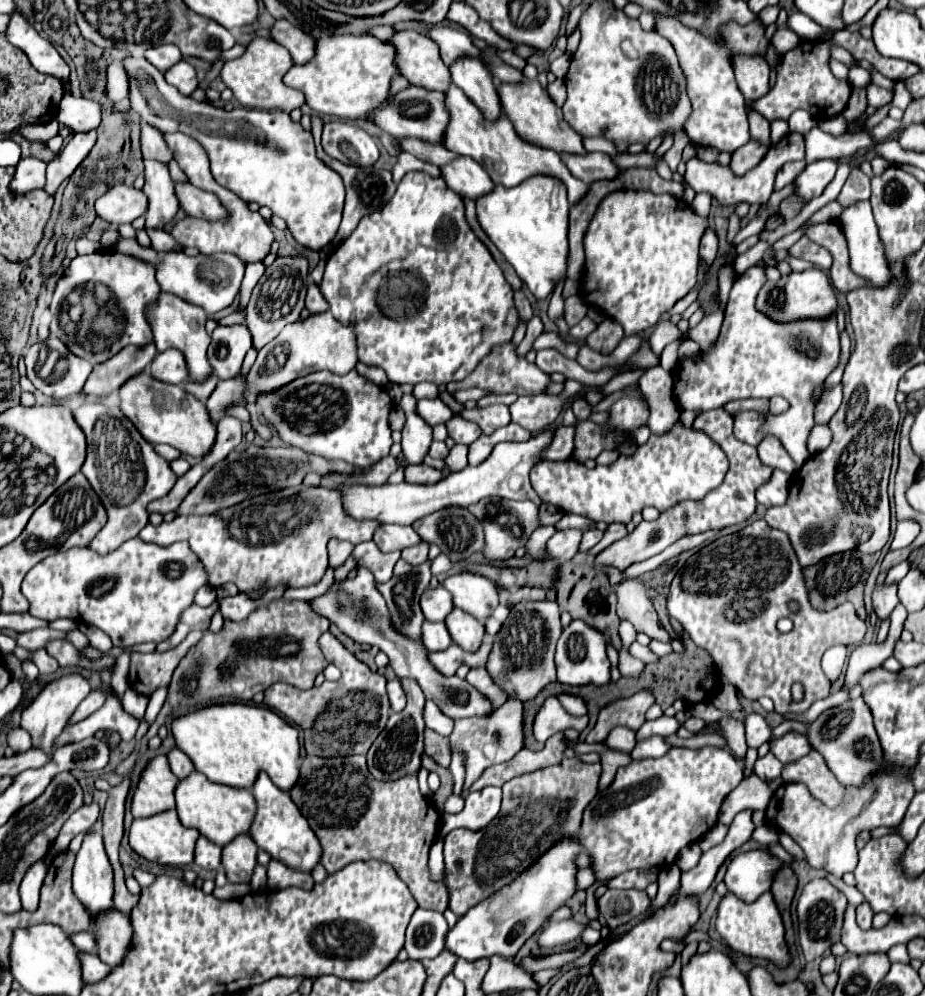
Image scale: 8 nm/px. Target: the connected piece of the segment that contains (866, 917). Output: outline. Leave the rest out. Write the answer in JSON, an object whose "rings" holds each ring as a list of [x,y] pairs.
{"rings":[[[863,903],[857,907],[857,925],[861,929],[869,929],[871,927],[871,919],[873,919],[873,909],[869,907],[869,903]]]}

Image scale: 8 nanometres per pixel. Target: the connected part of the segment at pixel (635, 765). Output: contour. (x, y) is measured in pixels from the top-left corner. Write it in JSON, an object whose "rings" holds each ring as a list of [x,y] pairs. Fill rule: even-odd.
{"rings":[[[675,747],[665,757],[631,761],[629,765],[619,767],[613,783],[607,789],[599,791],[583,813],[579,841],[591,857],[595,881],[601,883],[613,879],[629,869],[649,871],[669,867],[685,845],[701,839],[717,823],[723,799],[741,783],[741,779],[741,765],[725,749],[719,747],[701,747],[699,751]]]}

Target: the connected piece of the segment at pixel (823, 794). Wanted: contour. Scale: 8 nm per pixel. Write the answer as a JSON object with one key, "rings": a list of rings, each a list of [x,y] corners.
{"rings":[[[809,751],[805,757],[793,763],[785,763],[781,777],[785,783],[805,783],[811,795],[831,809],[837,807],[843,799],[843,785],[827,769],[823,757],[817,751]]]}

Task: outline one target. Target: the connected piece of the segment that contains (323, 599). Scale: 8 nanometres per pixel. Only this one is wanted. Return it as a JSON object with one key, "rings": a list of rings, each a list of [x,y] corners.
{"rings":[[[359,567],[355,577],[347,577],[341,583],[333,581],[333,585],[323,595],[311,599],[309,605],[317,615],[329,619],[329,623],[335,623],[355,643],[367,643],[379,647],[389,657],[389,665],[393,667],[395,675],[401,679],[405,677],[415,679],[423,689],[425,697],[435,701],[437,707],[451,719],[473,717],[473,715],[485,717],[491,713],[489,701],[477,689],[473,689],[465,679],[459,679],[457,675],[445,677],[437,669],[433,669],[429,661],[429,651],[425,649],[423,641],[413,641],[411,637],[405,637],[403,633],[397,633],[397,629],[393,629],[387,603],[377,589],[373,573],[367,567]]]}

